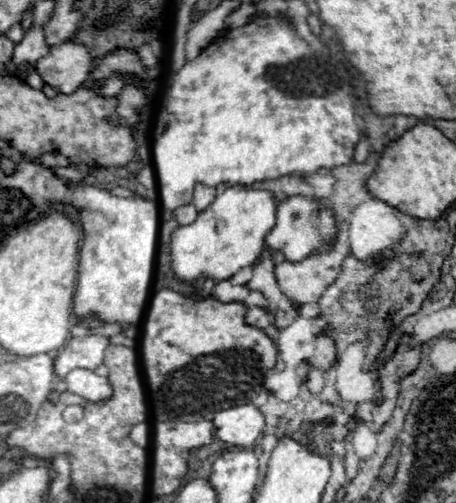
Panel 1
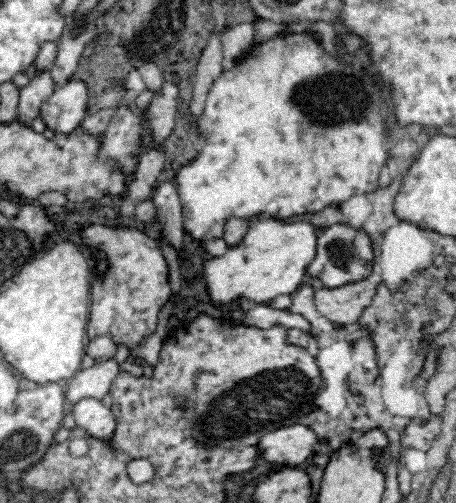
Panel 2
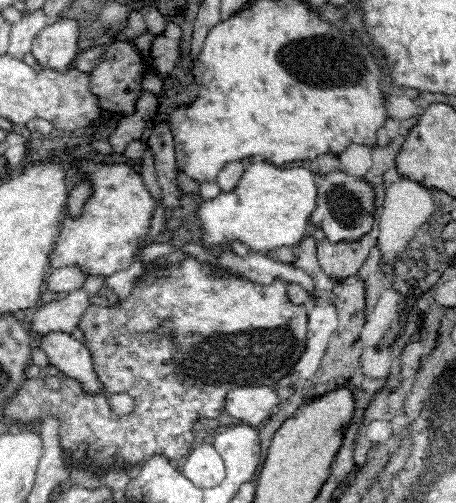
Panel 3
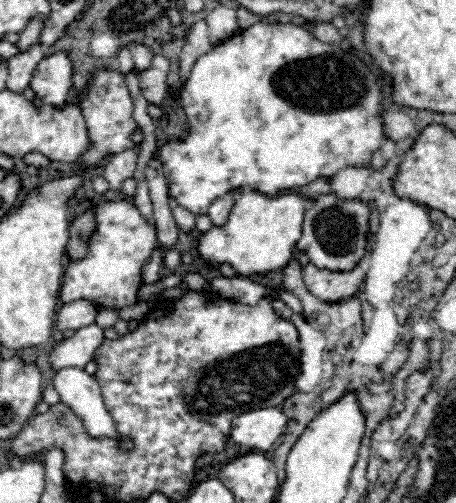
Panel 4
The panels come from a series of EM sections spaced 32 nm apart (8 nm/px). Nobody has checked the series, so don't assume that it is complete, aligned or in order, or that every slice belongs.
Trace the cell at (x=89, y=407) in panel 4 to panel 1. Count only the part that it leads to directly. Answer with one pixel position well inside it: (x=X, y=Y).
(x=83, y=382)

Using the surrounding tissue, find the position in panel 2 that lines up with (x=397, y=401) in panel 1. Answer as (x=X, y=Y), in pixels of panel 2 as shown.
(x=442, y=414)

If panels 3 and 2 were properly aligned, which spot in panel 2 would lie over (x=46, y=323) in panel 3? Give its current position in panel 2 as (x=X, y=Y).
(x=82, y=390)

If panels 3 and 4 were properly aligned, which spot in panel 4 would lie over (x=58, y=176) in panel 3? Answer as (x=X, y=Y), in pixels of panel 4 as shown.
(x=56, y=214)

